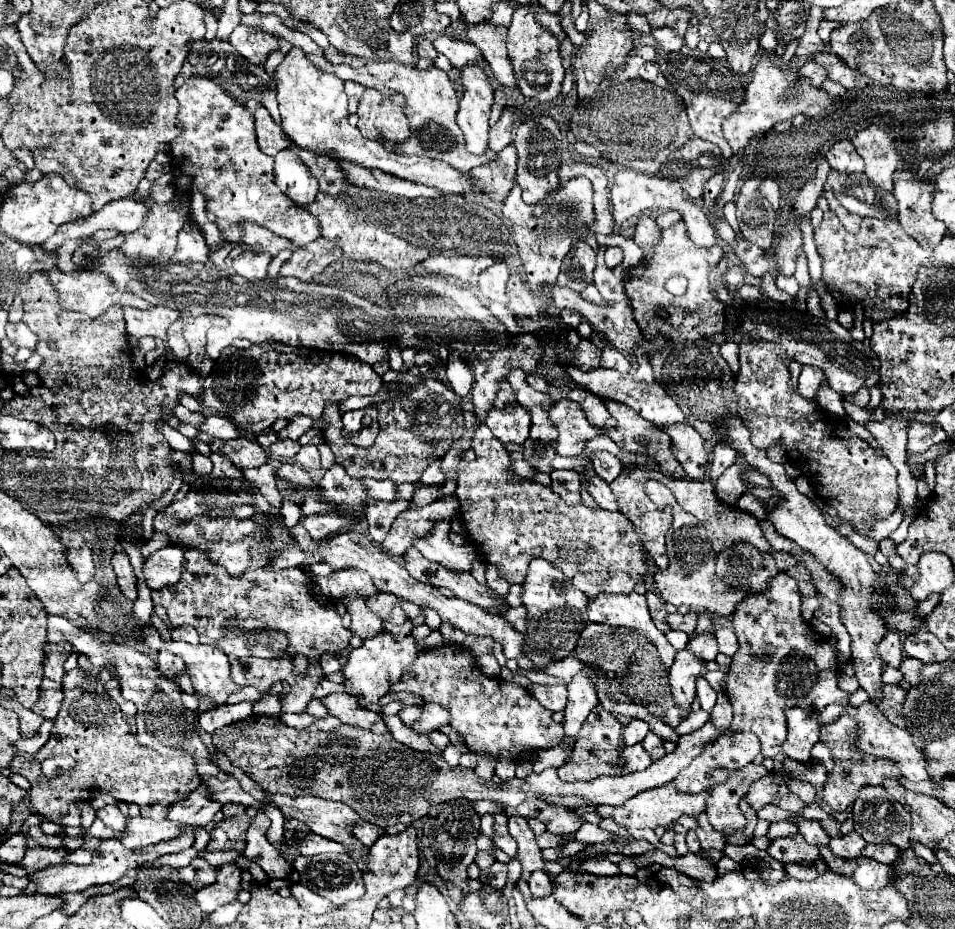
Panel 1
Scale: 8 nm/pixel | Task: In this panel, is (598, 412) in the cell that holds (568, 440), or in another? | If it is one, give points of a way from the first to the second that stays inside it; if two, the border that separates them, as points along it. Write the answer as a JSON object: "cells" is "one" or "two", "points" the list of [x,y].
{"cells":"two","points":[[566,397],[579,403],[583,411],[586,411],[591,423],[602,428],[602,434]]}

